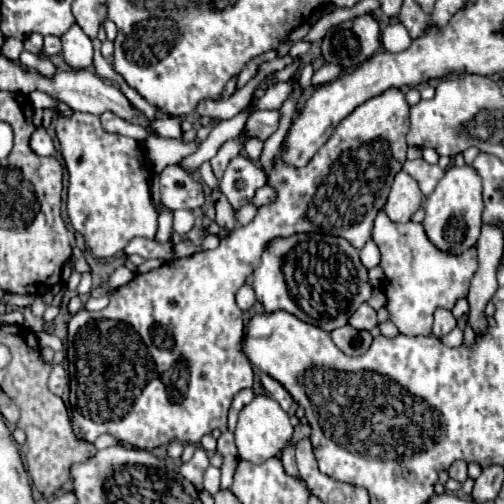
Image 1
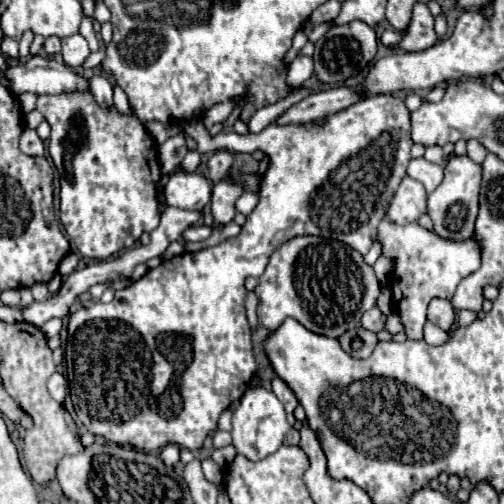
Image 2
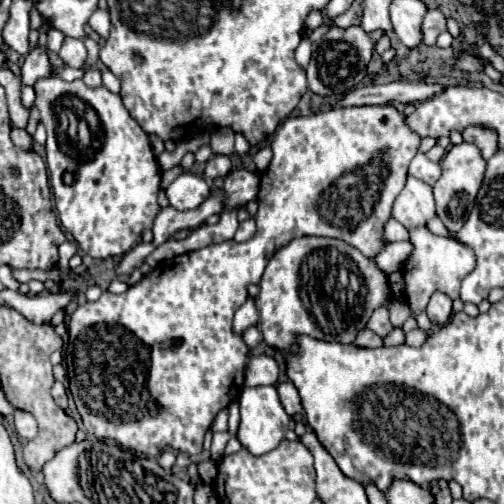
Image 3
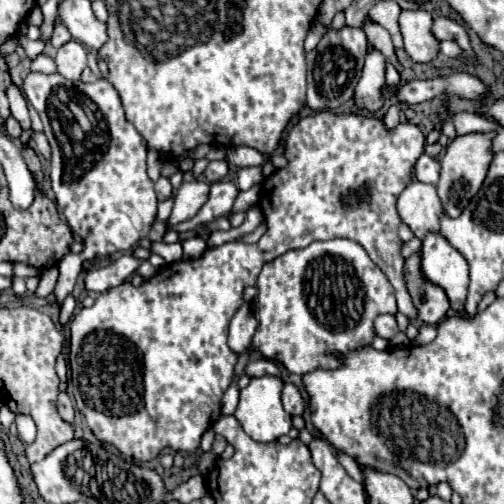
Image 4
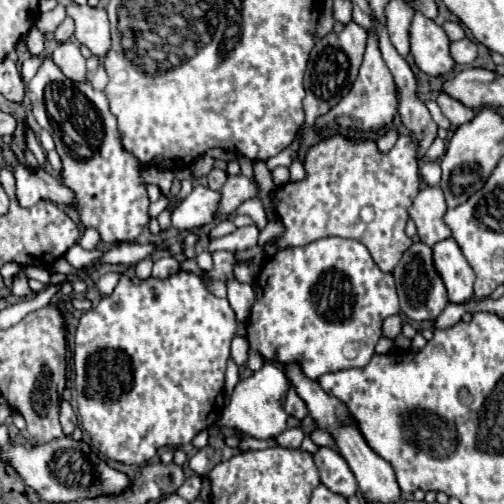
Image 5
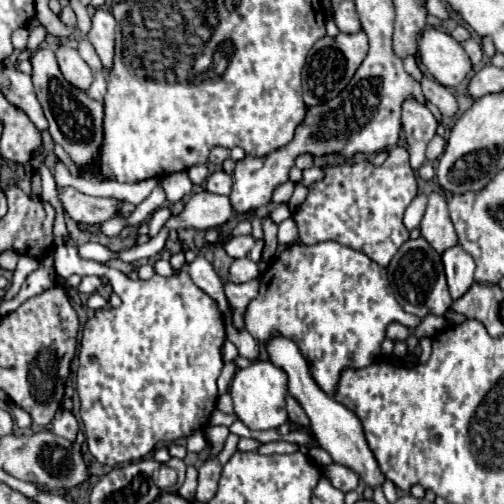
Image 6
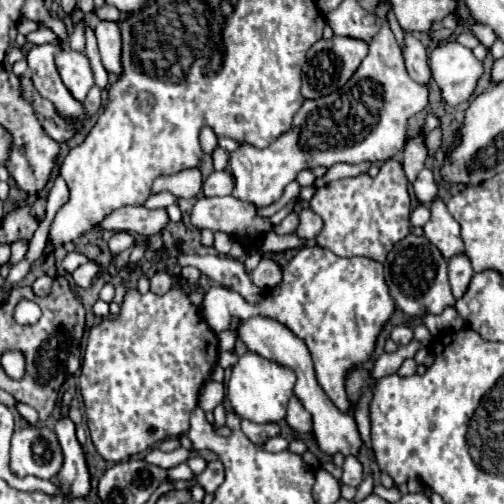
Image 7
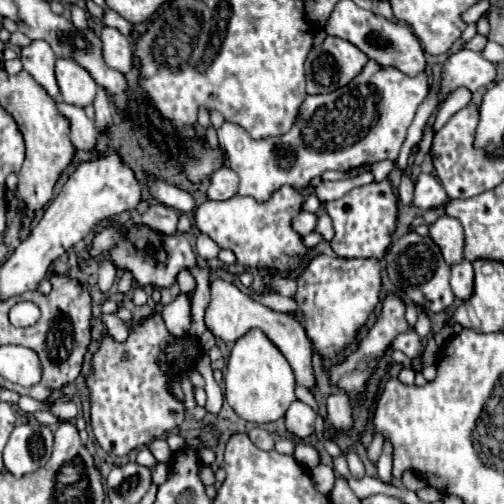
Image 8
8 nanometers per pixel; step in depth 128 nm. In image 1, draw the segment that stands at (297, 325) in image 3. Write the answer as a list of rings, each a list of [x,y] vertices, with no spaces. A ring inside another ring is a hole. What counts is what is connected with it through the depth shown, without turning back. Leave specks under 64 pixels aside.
[[[294,234],[288,238],[272,240],[264,250],[260,266],[254,270],[254,292],[258,302],[264,306],[266,314],[286,310],[300,318],[306,324],[318,326],[326,332],[332,332],[340,326],[346,326],[350,316],[358,310],[360,304],[368,302],[372,296],[372,284],[368,282],[368,270],[358,258],[358,250],[344,238],[328,234]]]

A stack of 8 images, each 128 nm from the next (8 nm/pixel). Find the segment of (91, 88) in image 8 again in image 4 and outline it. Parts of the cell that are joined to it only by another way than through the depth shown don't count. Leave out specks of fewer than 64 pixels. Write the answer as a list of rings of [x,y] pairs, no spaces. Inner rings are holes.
[[[70,40],[62,48],[58,48],[58,54],[54,58],[58,74],[62,74],[68,80],[80,80],[82,70],[86,68],[86,50],[80,42]]]

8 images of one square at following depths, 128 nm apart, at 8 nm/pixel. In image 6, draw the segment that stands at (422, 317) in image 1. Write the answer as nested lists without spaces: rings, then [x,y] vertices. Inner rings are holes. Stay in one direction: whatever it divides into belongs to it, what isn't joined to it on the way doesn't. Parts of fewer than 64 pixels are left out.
[[[454,246],[442,254],[442,262],[444,262],[446,278],[448,278],[450,296],[458,300],[460,296],[468,292],[468,288],[474,282],[474,268],[476,268],[474,260],[464,248]]]

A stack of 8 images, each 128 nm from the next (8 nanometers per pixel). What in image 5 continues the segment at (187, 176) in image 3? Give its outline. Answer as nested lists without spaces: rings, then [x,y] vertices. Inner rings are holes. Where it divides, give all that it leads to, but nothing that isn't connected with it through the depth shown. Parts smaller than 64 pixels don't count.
[[[194,186],[182,204],[172,212],[172,226],[176,230],[188,232],[214,222],[218,216],[218,202],[218,192],[206,186]]]

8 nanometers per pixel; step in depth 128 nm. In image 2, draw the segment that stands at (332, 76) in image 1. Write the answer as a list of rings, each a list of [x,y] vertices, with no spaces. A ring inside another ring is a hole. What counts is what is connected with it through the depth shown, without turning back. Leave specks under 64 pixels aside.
[[[298,88],[298,90],[294,90],[290,96],[286,96],[284,100],[280,100],[280,102],[276,102],[276,104],[272,104],[272,106],[266,106],[266,108],[260,108],[252,118],[250,118],[250,122],[248,122],[248,128],[250,128],[250,132],[262,132],[266,126],[270,126],[280,114],[284,114],[292,104],[296,104],[296,102],[300,102],[306,94],[310,94],[310,92],[306,92],[304,88]]]

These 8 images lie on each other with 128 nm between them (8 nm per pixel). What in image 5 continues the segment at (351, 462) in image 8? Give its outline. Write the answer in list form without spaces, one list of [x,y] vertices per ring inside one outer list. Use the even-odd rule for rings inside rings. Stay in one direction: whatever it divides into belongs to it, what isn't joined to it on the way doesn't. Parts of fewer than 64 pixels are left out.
[[[320,448],[314,454],[314,462],[316,468],[320,472],[320,480],[324,486],[328,486],[332,492],[342,494],[342,496],[354,496],[358,490],[356,478],[352,474],[352,470],[348,468],[346,460],[334,452],[332,448]]]

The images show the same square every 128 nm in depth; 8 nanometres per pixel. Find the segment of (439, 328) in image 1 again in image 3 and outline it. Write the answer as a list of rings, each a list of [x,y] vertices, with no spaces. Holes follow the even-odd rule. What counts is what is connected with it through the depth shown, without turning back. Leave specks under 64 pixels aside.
[[[434,292],[426,306],[426,314],[432,324],[444,326],[452,316],[452,300],[448,300],[448,296],[442,292]]]

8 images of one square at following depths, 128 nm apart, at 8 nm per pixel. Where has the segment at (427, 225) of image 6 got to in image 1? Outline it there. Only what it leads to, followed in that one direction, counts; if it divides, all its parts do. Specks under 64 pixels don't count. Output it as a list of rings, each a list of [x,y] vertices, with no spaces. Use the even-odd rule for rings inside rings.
[[[404,170],[396,174],[384,212],[392,222],[408,222],[412,214],[422,206],[422,192],[412,176]]]

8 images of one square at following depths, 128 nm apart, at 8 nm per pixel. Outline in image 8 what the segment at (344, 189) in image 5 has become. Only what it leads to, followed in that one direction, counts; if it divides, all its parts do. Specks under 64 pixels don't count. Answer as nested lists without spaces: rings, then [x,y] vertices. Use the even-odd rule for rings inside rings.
[[[388,180],[354,188],[344,198],[326,202],[324,208],[328,210],[336,230],[330,246],[340,258],[382,258],[384,256],[386,248],[390,246],[390,236],[396,228],[396,214],[398,214],[398,198],[394,196]]]

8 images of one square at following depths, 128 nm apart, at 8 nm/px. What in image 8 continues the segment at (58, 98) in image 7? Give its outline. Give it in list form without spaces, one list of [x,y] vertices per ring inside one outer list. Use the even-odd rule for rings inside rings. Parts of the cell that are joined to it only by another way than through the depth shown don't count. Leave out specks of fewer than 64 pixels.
[[[32,40],[26,48],[20,50],[20,60],[24,64],[24,70],[28,74],[34,76],[34,80],[46,88],[46,92],[50,96],[58,96],[58,84],[56,84],[56,76],[54,76],[54,62],[56,56],[52,52],[52,48],[48,48],[48,44],[44,44],[44,40]]]

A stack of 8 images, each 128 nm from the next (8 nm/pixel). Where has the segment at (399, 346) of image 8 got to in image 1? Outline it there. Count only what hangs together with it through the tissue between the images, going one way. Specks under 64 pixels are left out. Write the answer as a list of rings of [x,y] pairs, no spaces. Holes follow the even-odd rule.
[[[362,304],[350,320],[350,326],[354,326],[356,330],[372,330],[374,326],[378,326],[378,318],[376,318],[376,310],[370,304]]]

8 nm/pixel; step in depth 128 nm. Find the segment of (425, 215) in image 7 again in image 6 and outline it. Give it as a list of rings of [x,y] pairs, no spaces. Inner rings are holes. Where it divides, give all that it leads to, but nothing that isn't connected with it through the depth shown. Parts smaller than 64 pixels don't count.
[[[416,196],[416,198],[412,200],[412,204],[408,206],[408,210],[406,210],[406,214],[404,214],[404,224],[406,224],[408,230],[414,230],[414,228],[420,226],[420,220],[422,220],[424,208],[426,208],[426,202],[428,202],[426,196]]]

